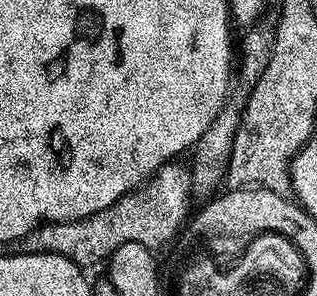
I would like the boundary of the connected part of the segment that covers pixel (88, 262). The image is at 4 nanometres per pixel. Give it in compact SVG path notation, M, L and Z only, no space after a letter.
M178 161L166 163L154 178L92 217L84 217L80 221L43 223L41 227L18 240L17 254L63 255L79 267L91 269L101 259L102 262L109 260L112 252L125 243L139 243L151 249L159 249L158 247L164 246L177 233L178 226L185 221L186 210L190 207L190 190L194 191L196 187L191 168L181 167L180 164Z

